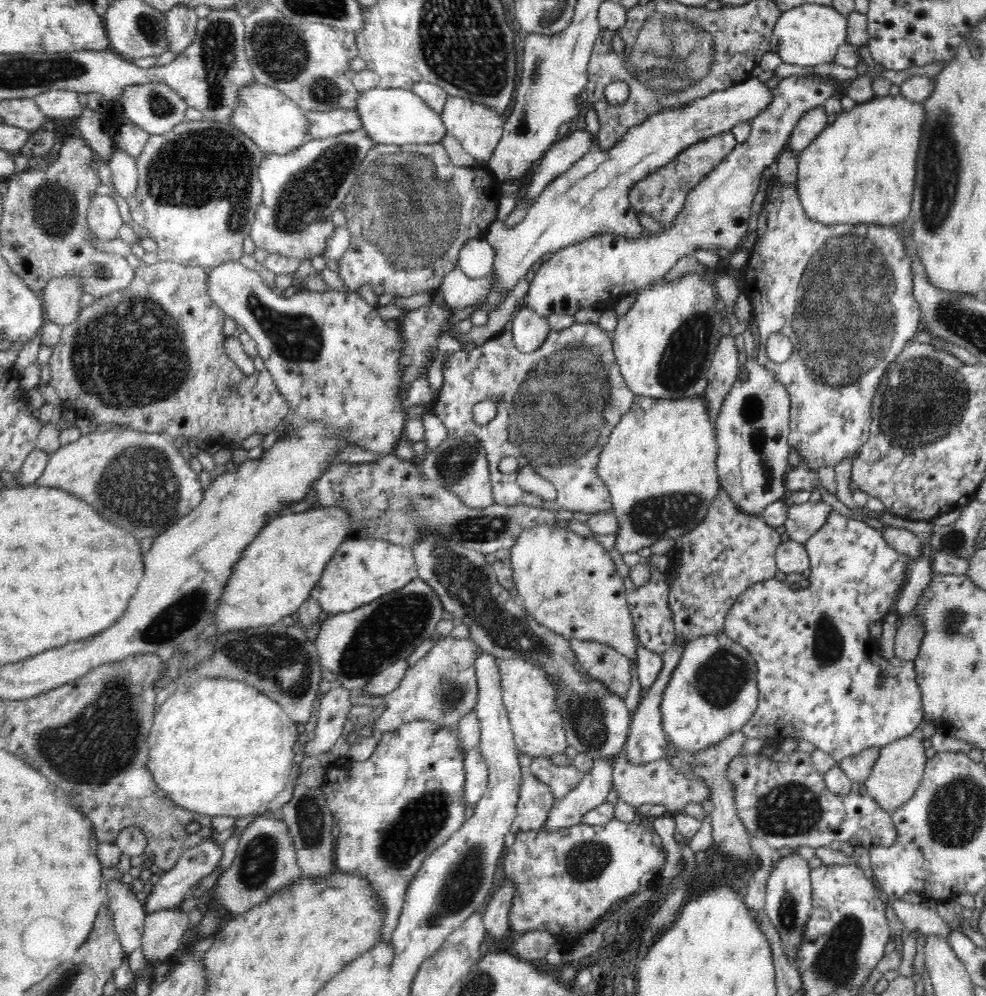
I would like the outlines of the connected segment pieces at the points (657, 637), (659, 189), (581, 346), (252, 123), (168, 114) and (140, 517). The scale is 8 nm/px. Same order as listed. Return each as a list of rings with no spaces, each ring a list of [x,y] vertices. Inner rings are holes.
[[[653,572],[650,584],[638,588],[634,586],[630,580],[624,578],[624,588],[626,591],[626,599],[635,624],[635,631],[638,634],[640,644],[651,652],[663,654],[668,648],[675,644],[675,626],[673,614],[669,607],[669,586],[667,584],[667,576],[665,573]]]
[[[726,131],[716,137],[701,139],[696,144],[685,148],[674,161],[660,170],[648,174],[635,182],[629,190],[629,201],[636,212],[645,212],[663,225],[672,225],[673,220],[684,209],[684,196],[690,192],[707,174],[730,155],[730,150],[738,144],[734,133]]]
[[[574,324],[568,329],[550,331],[538,350],[523,353],[516,348],[510,331],[502,331],[481,346],[471,346],[460,351],[448,351],[444,362],[444,386],[440,402],[432,414],[438,416],[450,438],[474,435],[486,451],[494,502],[502,506],[526,504],[538,508],[566,508],[566,511],[584,510],[592,514],[614,512],[612,497],[603,480],[598,476],[600,453],[610,433],[620,419],[632,408],[635,394],[619,372],[612,351],[610,334],[598,324]],[[491,400],[496,403],[496,416],[488,424],[480,425],[472,419],[472,408],[478,402]],[[521,467],[532,467],[546,477],[557,490],[554,502],[547,502],[532,492],[526,492],[516,482]]]
[[[255,81],[240,92],[241,101],[231,114],[230,123],[246,134],[264,154],[292,154],[309,140],[309,127],[304,111],[280,90],[263,86]]]
[[[166,84],[126,86],[119,102],[122,116],[150,135],[164,134],[186,120],[186,102]]]
[[[113,428],[105,432],[93,432],[78,440],[62,445],[53,452],[35,484],[51,489],[62,489],[76,495],[90,506],[98,506],[98,514],[116,526],[122,526],[140,542],[144,538],[156,538],[170,529],[178,520],[187,516],[203,500],[198,474],[180,455],[174,438],[166,432],[140,432],[128,428]]]

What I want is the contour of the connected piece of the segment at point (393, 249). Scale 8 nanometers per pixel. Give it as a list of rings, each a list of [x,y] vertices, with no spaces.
[[[434,143],[429,145],[380,145],[376,144],[370,149],[367,158],[358,166],[356,180],[353,188],[346,194],[346,198],[341,202],[341,210],[344,212],[347,220],[347,229],[350,231],[350,246],[338,260],[339,275],[345,282],[345,290],[357,293],[358,286],[372,285],[372,289],[381,294],[392,294],[395,297],[408,298],[414,294],[438,291],[444,276],[458,267],[459,250],[463,244],[470,239],[482,239],[489,229],[489,226],[496,220],[498,214],[498,202],[500,202],[500,185],[495,180],[494,175],[490,174],[488,168],[475,167],[468,168],[456,166],[449,157],[449,152],[443,147],[443,144]]]

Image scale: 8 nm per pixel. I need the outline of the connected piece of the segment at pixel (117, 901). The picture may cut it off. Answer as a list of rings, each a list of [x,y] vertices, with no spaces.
[[[112,879],[107,883],[106,890],[108,909],[112,911],[115,933],[125,953],[130,955],[142,944],[145,923],[144,907],[131,891],[131,886]]]

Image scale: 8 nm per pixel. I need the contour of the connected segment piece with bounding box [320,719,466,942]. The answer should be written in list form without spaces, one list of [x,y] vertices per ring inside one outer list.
[[[415,719],[382,733],[370,758],[362,762],[348,762],[348,776],[340,782],[324,782],[320,786],[332,816],[338,818],[340,834],[336,836],[336,867],[344,874],[365,878],[377,898],[382,900],[385,916],[381,940],[391,942],[392,932],[398,924],[404,896],[412,878],[422,862],[442,843],[446,842],[466,820],[465,804],[465,752],[461,749],[457,726],[441,726],[429,719]]]

